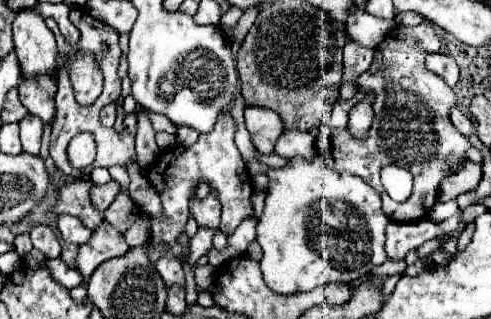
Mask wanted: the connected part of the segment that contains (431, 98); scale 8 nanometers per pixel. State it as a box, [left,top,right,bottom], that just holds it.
[316,22,470,224]

